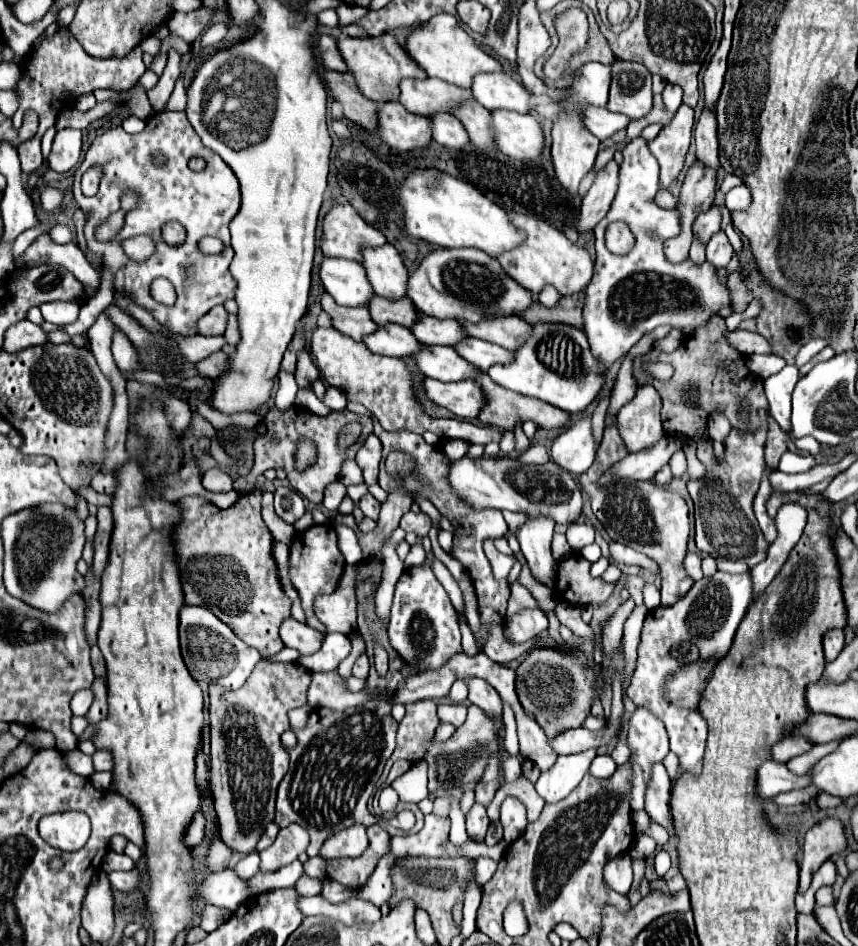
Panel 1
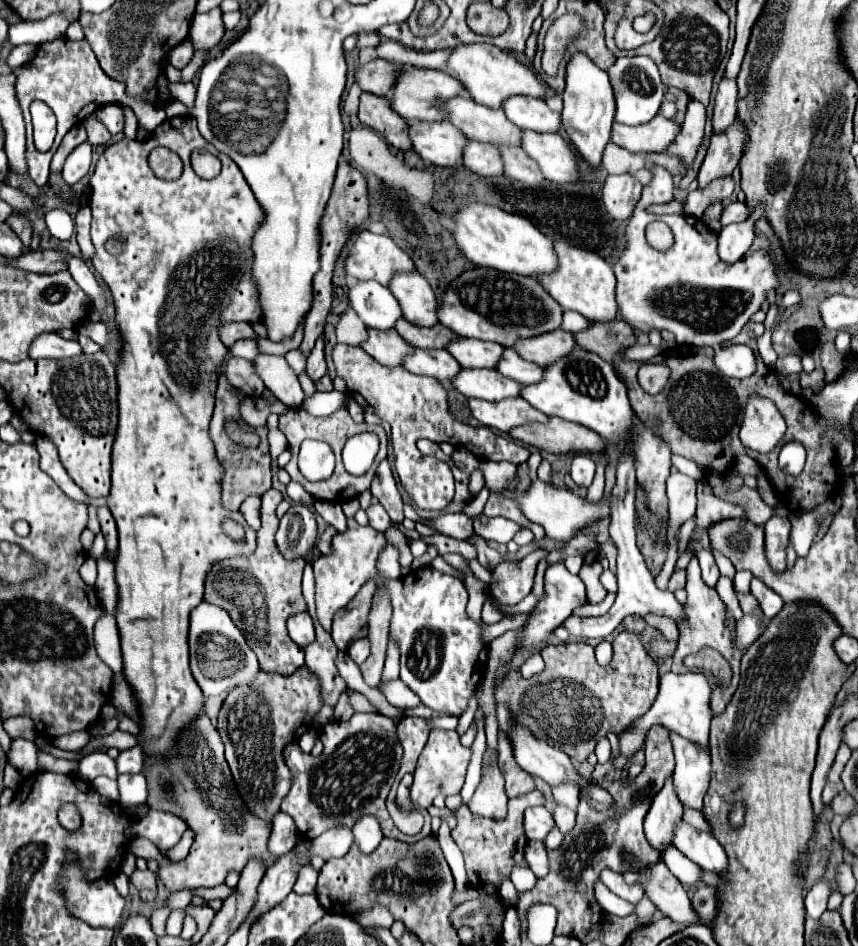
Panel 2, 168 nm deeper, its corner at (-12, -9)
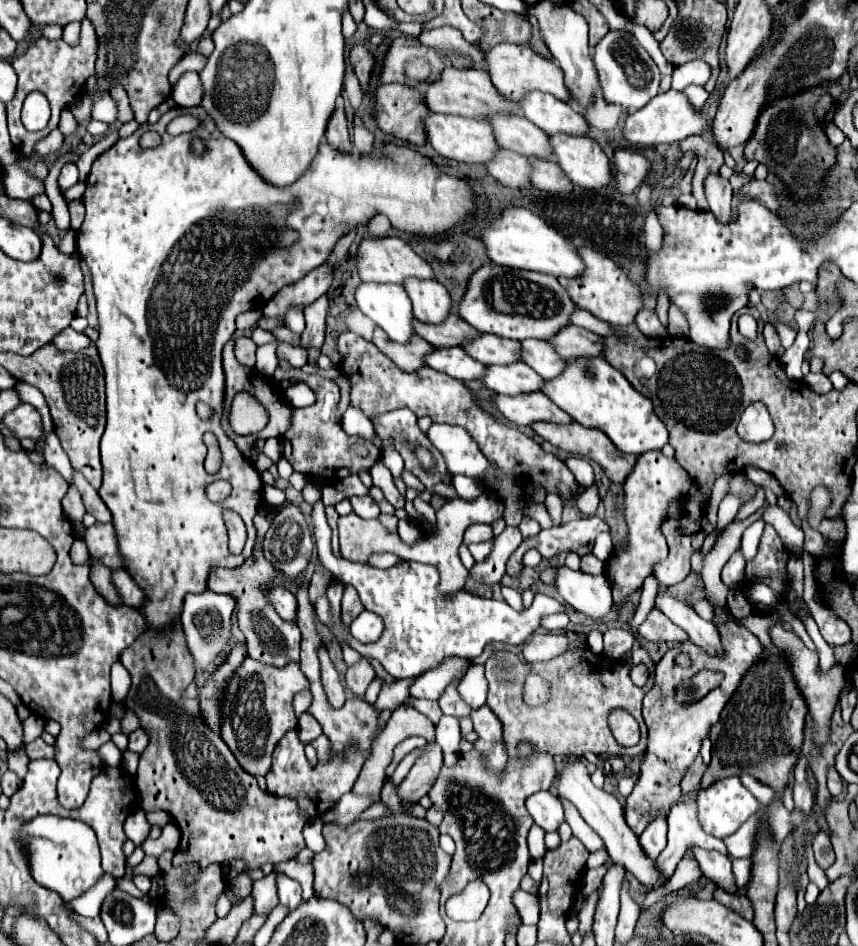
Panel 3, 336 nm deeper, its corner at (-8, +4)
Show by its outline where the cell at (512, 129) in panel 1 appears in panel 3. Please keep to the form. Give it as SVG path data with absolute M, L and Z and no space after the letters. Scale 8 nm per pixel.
M555 134L551 146L555 162L579 188L601 190L611 182L611 162L595 140Z

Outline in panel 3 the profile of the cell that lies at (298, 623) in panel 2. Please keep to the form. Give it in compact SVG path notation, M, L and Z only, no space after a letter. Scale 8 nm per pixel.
M271 584L267 588L267 600L275 606L277 614L283 618L283 620L295 620L295 612L297 612L297 600L295 596L283 588L283 586L277 586L277 584Z

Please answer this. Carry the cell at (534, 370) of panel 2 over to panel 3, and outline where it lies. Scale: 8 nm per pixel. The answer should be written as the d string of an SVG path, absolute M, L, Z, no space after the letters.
M529 338L529 340L523 340L521 344L523 344L523 350L521 350L523 362L529 364L545 380L557 378L563 372L563 366L567 366L567 360L559 358L555 348L547 340Z

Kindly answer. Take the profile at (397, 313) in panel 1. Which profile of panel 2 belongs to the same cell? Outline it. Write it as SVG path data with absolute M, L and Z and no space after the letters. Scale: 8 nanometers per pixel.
M401 317L399 323L395 323L395 329L407 343L411 343L413 347L421 347L421 349L443 349L449 341L457 339L457 335L449 331L447 327L443 327L441 323L433 327L415 327L413 323L407 323Z

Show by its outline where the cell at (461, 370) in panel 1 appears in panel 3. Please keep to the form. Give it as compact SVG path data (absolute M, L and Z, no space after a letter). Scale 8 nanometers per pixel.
M517 362L511 366L489 366L487 374L483 378L489 390L497 394L529 394L529 392L541 392L539 386L543 386L543 378L535 370L531 370L527 364Z

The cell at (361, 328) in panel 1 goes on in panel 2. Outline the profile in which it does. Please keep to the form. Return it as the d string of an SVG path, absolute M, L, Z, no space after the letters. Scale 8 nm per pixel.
M367 329L369 337L359 347L365 349L373 359L377 359L381 365L401 365L401 359L413 351L409 343L405 343L395 329L391 331L375 331Z

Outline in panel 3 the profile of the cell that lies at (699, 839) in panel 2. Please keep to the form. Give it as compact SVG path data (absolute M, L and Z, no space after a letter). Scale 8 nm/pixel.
M695 848L695 858L701 866L703 878L711 882L715 888L721 888L729 894L737 892L737 884L731 872L731 860L725 854L719 852L707 852L703 848Z

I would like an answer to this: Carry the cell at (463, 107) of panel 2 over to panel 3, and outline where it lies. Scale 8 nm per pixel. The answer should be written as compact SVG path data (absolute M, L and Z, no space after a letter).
M497 114L489 120L495 130L495 138L501 148L513 150L527 158L543 158L551 160L553 150L549 144L549 136L539 130L533 122L517 114Z

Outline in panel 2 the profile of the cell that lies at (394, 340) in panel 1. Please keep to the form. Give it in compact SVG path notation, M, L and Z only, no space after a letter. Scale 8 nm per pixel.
M415 349L403 357L403 367L415 375L431 375L437 381L451 379L461 365L445 349Z

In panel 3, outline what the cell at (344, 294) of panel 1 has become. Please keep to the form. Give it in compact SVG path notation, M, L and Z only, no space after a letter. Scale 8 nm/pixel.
M363 282L357 288L355 298L359 310L377 326L381 326L393 342L407 344L411 340L415 334L415 316L411 310L411 300L403 286Z

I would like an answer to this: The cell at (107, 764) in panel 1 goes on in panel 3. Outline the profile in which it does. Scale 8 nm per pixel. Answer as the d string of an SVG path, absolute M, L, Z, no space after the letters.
M143 728L129 734L129 750L141 754L147 748L147 744L149 744L149 736L147 736L147 732Z

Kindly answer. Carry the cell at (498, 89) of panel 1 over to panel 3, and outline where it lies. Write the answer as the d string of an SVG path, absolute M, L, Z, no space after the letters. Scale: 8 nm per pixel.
M531 92L521 102L521 114L537 124L543 132L551 134L571 134L571 136L587 136L589 124L577 114L571 104L559 102L551 94Z

